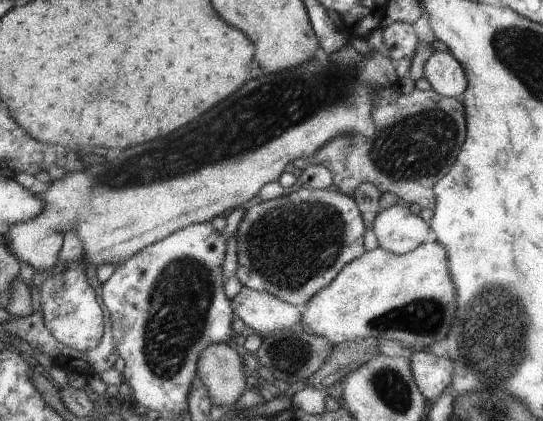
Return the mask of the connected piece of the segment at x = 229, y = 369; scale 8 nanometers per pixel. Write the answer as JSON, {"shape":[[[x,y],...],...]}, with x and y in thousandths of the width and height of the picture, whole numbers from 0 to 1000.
{"shape":[[[422,812],[387,815],[363,850],[361,893],[396,962],[425,962],[451,929],[455,881]]]}

